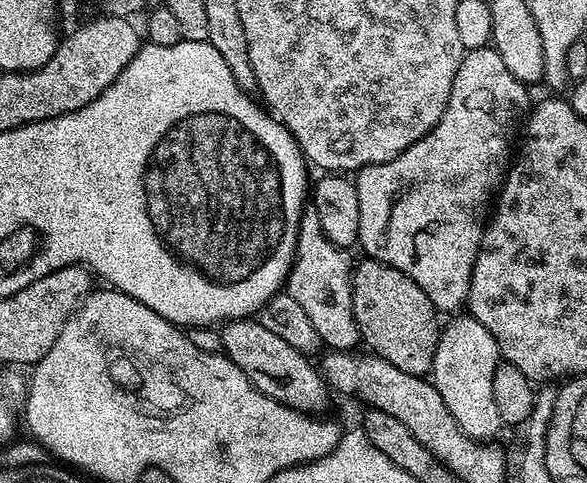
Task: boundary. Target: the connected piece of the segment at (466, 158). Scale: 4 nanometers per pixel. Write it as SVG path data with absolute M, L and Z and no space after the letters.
M487 46L485 48L469 49L466 55L462 57L460 70L456 70L456 82L452 82L452 94L448 98L448 106L444 106L444 114L440 114L440 122L436 122L433 130L424 138L420 138L420 142L408 146L408 150L404 150L404 154L400 154L383 164L364 166L358 169L353 177L354 185L356 186L356 198L360 198L360 234L358 235L358 244L360 248L366 251L363 253L371 260L379 260L404 274L408 274L408 278L412 278L412 282L416 282L416 286L420 286L420 290L424 290L424 294L428 294L428 298L434 300L434 306L439 313L457 313L461 309L458 307L461 304L463 307L470 299L472 270L476 266L478 252L482 249L482 234L488 223L488 213L491 211L492 201L495 199L496 193L501 189L503 179L508 171L508 161L512 156L512 145L516 140L514 127L517 124L519 127L523 123L524 117L532 104L532 99L530 100L530 96L526 92L529 92L527 85L520 83L508 70L508 66L504 66L504 61L500 59L500 54L494 47Z

